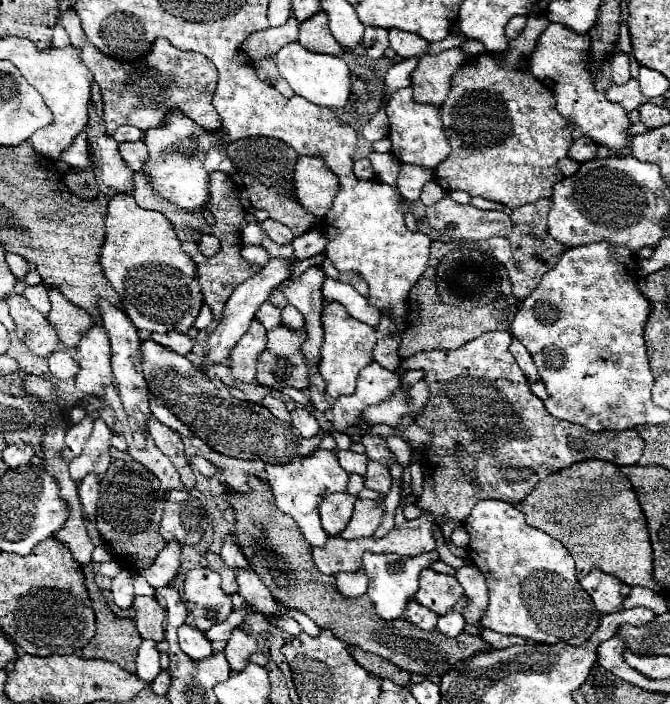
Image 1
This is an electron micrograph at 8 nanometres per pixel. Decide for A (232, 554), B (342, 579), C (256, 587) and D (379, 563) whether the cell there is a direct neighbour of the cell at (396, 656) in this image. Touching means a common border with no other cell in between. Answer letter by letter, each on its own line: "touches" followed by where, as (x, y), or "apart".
A: touches (241, 550)
B: touches (344, 595)
C: touches (266, 586)
D: touches (377, 612)

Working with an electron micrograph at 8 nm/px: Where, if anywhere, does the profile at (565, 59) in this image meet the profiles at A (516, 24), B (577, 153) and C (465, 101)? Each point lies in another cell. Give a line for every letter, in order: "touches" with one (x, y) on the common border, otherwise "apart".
A: apart
B: touches (591, 139)
C: touches (531, 55)

